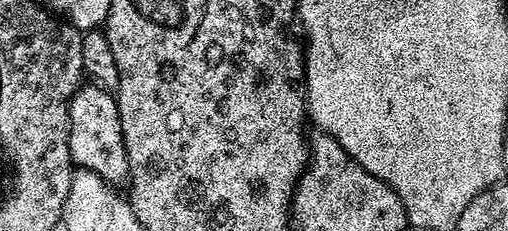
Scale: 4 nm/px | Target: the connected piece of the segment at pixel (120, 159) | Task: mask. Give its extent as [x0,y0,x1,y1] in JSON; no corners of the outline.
[69,83,127,182]

